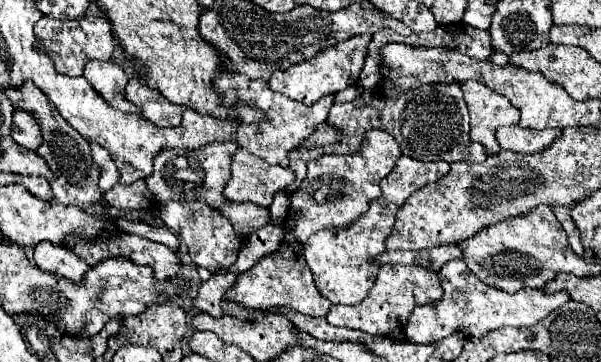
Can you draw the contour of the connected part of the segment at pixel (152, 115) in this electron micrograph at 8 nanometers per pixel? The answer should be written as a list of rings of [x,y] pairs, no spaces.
[[[130,78],[130,82],[126,84],[124,98],[140,108],[142,118],[146,118],[156,126],[166,126],[166,128],[180,126],[182,112],[186,110],[184,106],[170,104],[164,96],[160,96],[160,92],[150,90],[144,84],[144,78]]]

